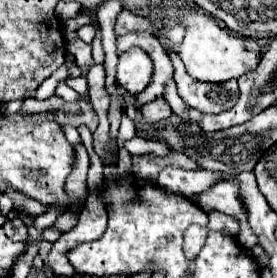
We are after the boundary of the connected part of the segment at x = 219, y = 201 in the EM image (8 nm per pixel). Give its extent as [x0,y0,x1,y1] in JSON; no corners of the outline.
[195,181,257,249]

